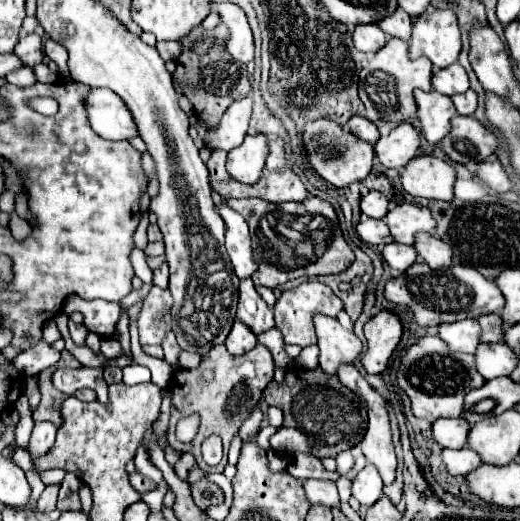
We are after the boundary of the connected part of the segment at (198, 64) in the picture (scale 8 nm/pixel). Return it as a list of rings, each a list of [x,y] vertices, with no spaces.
[[[219,24],[213,30],[213,36],[217,38],[213,50],[209,50],[205,56],[197,56],[189,46],[191,46],[191,34],[185,38],[183,42],[183,50],[177,58],[177,70],[173,72],[173,78],[181,84],[183,94],[189,98],[189,102],[195,108],[195,116],[199,120],[203,120],[207,126],[217,126],[217,122],[221,120],[221,116],[225,114],[227,106],[239,98],[245,98],[251,92],[251,82],[249,82],[249,74],[245,64],[235,62],[225,44],[229,38],[229,30],[225,24]]]

